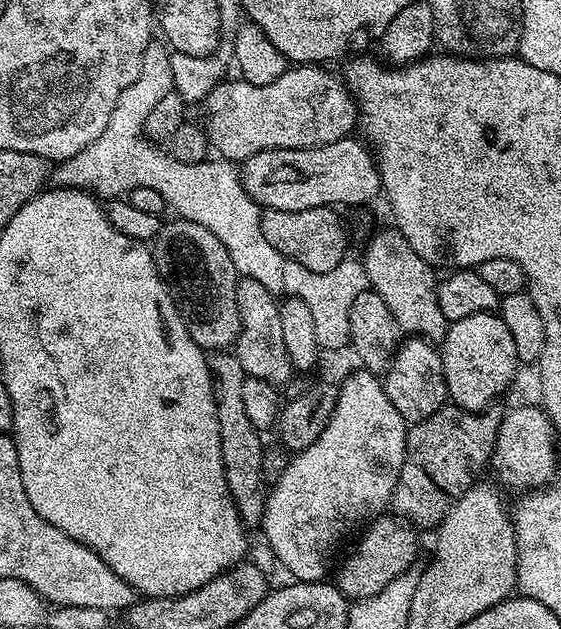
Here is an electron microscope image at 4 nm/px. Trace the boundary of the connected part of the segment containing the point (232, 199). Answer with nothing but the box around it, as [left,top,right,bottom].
[52,41,286,296]

